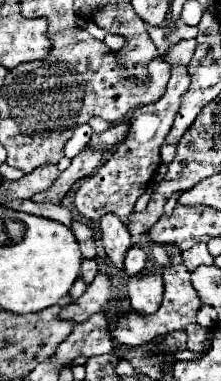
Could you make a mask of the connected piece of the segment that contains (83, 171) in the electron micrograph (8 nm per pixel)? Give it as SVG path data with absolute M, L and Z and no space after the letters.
M85 148L79 156L73 158L71 166L53 182L53 186L41 194L35 194L31 200L33 202L53 202L53 204L59 204L63 200L63 196L69 192L69 188L81 180L81 178L87 178L91 176L99 164L103 160L103 154L99 152L91 152L89 148Z

